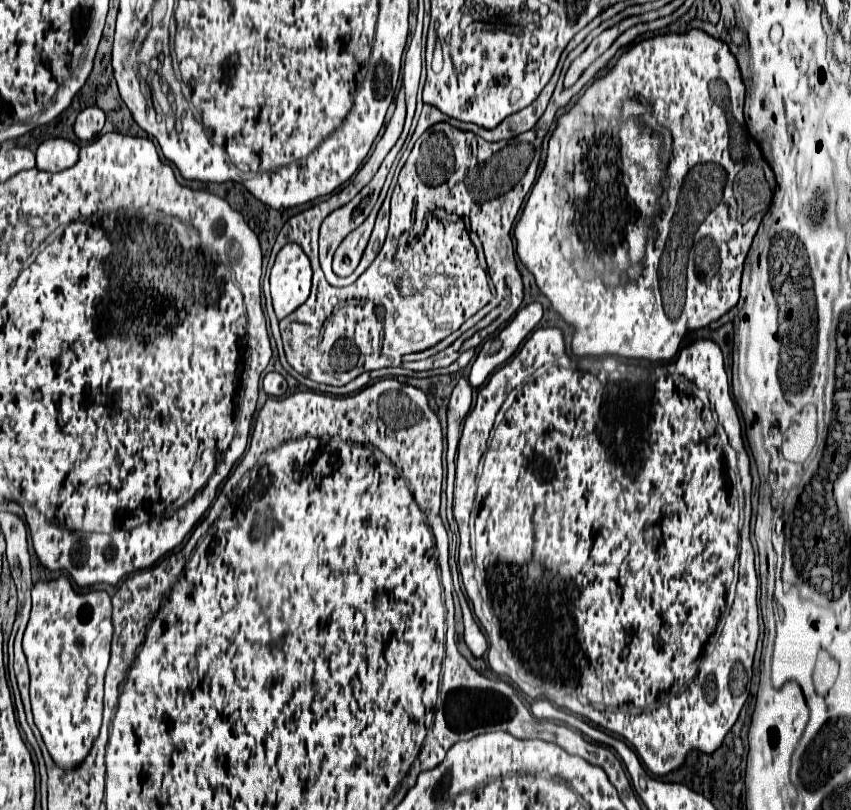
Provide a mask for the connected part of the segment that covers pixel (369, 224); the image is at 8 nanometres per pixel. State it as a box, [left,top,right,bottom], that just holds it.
[333,207,377,277]

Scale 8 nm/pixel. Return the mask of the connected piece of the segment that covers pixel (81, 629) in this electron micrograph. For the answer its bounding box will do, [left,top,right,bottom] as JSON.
[23,577,111,769]

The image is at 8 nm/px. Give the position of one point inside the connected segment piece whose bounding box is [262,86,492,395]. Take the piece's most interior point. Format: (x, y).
(416, 310)

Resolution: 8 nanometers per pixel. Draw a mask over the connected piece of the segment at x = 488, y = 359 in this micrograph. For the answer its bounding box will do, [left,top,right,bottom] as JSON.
[469,303,543,387]

